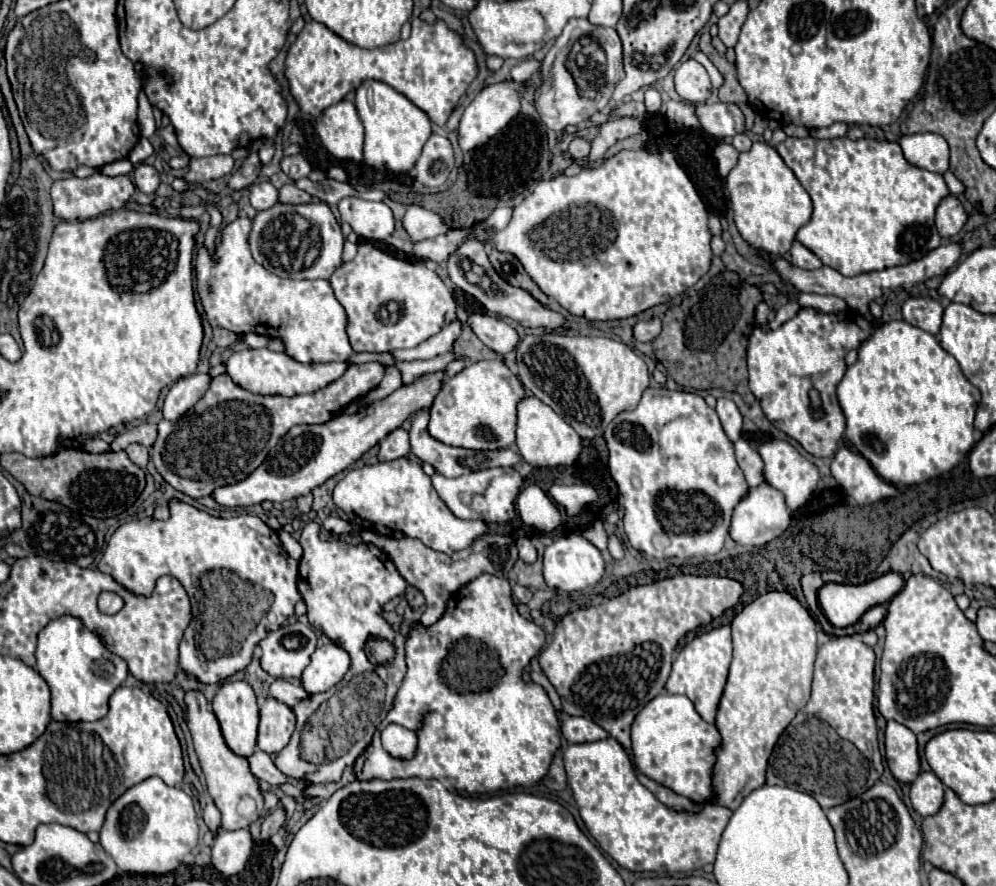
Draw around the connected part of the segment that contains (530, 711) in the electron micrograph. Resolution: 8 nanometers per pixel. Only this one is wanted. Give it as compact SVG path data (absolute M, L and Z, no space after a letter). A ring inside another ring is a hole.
M481 574L481 576L475 578L473 582L465 584L461 590L457 590L457 594L453 594L453 598L449 600L447 610L445 610L445 614L443 614L443 618L441 618L439 622L435 622L435 624L429 626L429 628L415 626L415 630L407 636L407 644L405 644L405 650L407 650L407 674L405 674L405 680L403 680L403 684L401 684L401 688L399 688L399 692L397 692L397 696L395 696L393 708L389 710L389 714L385 716L385 720L377 726L377 730L375 730L375 734L373 734L373 742L367 746L367 750L365 750L365 752L357 758L357 762L355 762L355 774L357 774L357 778L359 778L359 780L373 780L373 778L377 778L377 780L397 780L397 778L413 778L413 776L415 776L415 778L421 778L421 780L435 778L435 780L439 780L449 792L467 792L467 794L473 794L473 792L475 792L475 794L497 794L497 792L507 792L507 790L517 788L517 786L533 786L533 784L541 782L541 780L547 776L547 772L549 772L549 766L551 766L551 762L553 762L555 752L561 748L561 726L559 726L557 712L555 712L551 700L547 698L545 690L543 690L541 686L537 686L537 684L525 682L525 680L523 680L523 670L525 670L525 666L531 662L531 658L541 652L543 644L545 644L545 632L543 632L537 624L533 624L533 622L525 620L523 616L519 616L517 606L513 604L513 598L511 598L511 586L509 586L507 578L499 578L499 576L493 576L493 574ZM455 650L457 650L457 652L469 652L469 654L465 654L463 658L459 656L459 658L455 660L455 666L457 666L457 668L453 668L455 676L451 676L451 674L449 674L451 668L447 668L447 664L451 664L451 654L453 654ZM391 722L395 722L395 724L399 724L399 726L403 726L403 728L407 728L407 730L415 730L415 732L417 732L419 742L417 742L417 752L415 752L413 758L393 758L393 756L391 756L389 752L385 752L385 748L381 746L381 738L379 738L379 736L381 736L381 730L383 730L387 724L391 724Z

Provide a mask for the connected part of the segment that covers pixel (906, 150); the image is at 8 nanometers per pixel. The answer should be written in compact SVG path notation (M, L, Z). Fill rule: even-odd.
M913 134L913 136L901 136L897 140L903 148L903 154L907 162L935 172L945 174L949 168L949 144L939 134Z

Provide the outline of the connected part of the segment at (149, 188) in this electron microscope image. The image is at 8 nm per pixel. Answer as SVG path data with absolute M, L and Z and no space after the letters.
M139 166L135 170L135 184L141 192L145 194L155 194L155 190L159 188L161 180L159 180L159 172L153 166Z

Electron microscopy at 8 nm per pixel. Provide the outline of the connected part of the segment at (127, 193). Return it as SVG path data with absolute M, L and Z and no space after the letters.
M95 172L93 176L87 176L87 178L73 176L73 178L57 180L51 188L53 214L66 221L95 218L95 216L101 216L105 212L123 208L129 202L133 192L135 192L135 186L131 184L131 180L127 176L109 178L109 176L103 176L101 172Z

